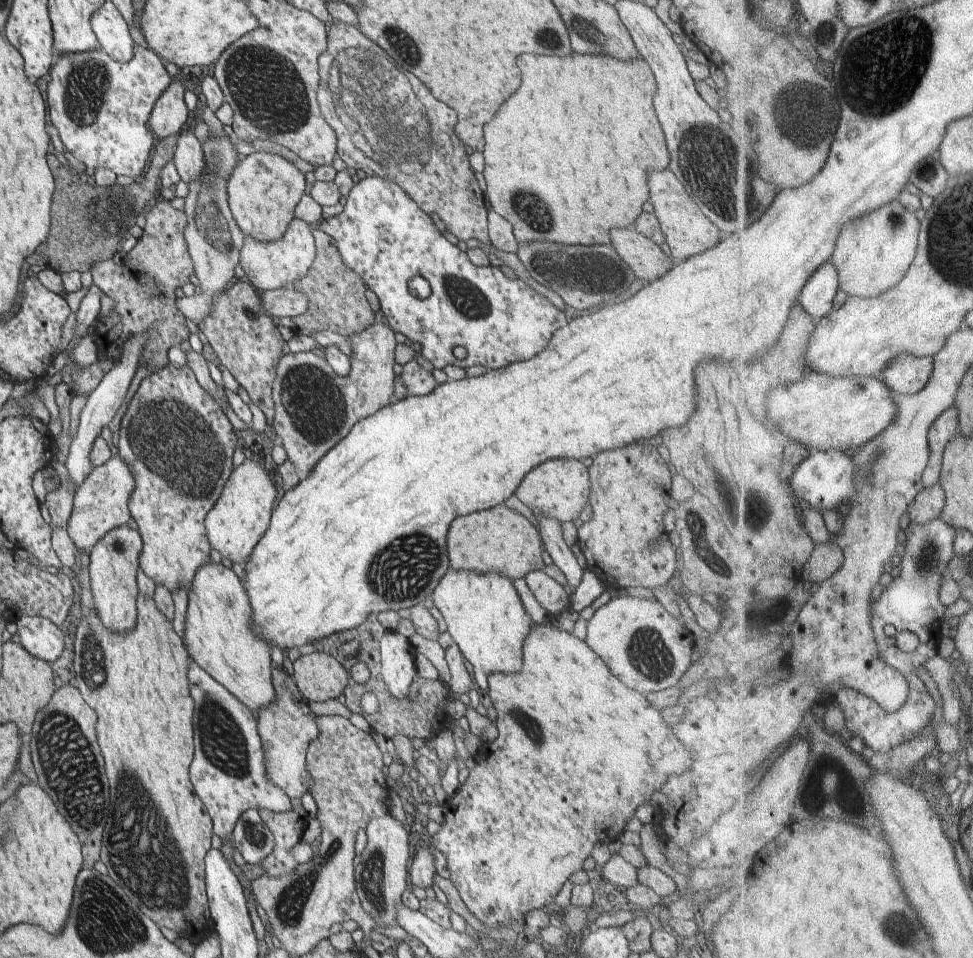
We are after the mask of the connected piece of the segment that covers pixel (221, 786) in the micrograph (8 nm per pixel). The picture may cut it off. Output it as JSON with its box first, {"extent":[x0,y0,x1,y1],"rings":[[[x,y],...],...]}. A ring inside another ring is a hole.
{"extent":[187,658,292,927],"rings":[[[191,658],[189,671],[187,674],[190,683],[190,694],[194,701],[193,710],[193,741],[195,744],[195,751],[193,754],[193,761],[189,768],[191,783],[193,784],[195,793],[199,796],[200,800],[207,808],[209,815],[213,822],[213,832],[225,839],[222,843],[220,850],[225,856],[234,874],[238,877],[240,885],[246,900],[252,899],[255,903],[258,916],[260,917],[263,925],[266,927],[271,923],[269,916],[265,910],[258,904],[256,897],[251,888],[252,881],[247,879],[242,869],[236,865],[232,854],[237,851],[233,841],[233,830],[236,823],[240,820],[243,812],[248,809],[268,809],[272,812],[288,812],[292,808],[292,803],[288,798],[288,795],[271,784],[267,779],[265,773],[266,756],[262,749],[262,742],[256,729],[257,720],[254,719],[254,714],[251,710],[242,704],[233,694],[230,694],[217,680],[214,680],[206,671],[196,664]]]}

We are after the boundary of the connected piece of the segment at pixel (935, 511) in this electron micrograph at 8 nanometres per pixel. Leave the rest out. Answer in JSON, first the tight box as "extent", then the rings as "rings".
{"extent":[909,482,948,524],"rings":[[[942,482],[933,487],[926,487],[909,510],[912,517],[910,522],[924,524],[940,518],[946,506],[948,506],[948,493]]]}

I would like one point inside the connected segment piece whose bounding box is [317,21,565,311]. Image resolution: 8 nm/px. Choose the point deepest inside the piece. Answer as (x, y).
(388, 124)

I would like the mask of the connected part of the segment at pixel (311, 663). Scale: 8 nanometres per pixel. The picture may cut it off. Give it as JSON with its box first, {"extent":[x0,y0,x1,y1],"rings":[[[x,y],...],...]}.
{"extent":[293,651,349,702],"rings":[[[315,651],[293,662],[294,680],[308,702],[336,699],[349,683],[347,671],[332,655]]]}

